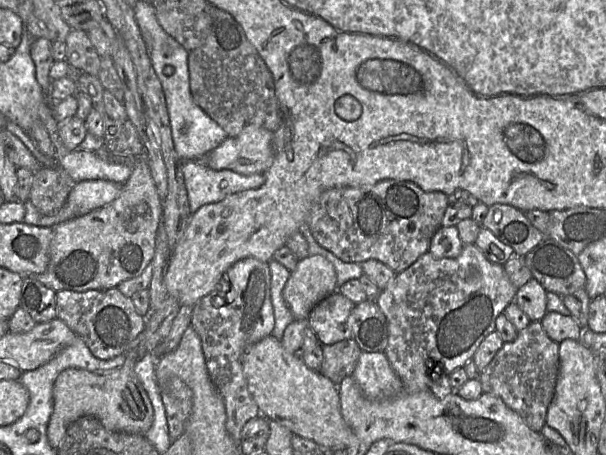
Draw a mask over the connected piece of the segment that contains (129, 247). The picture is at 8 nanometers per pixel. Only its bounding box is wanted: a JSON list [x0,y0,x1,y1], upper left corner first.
[34,150,163,292]

